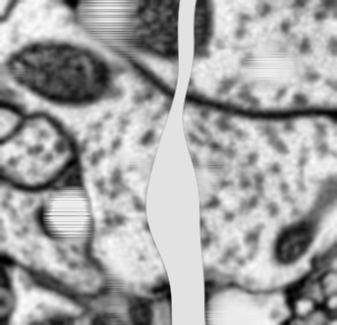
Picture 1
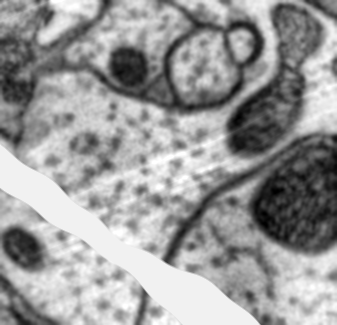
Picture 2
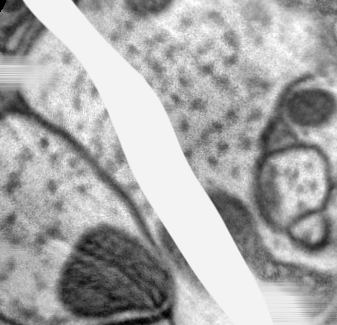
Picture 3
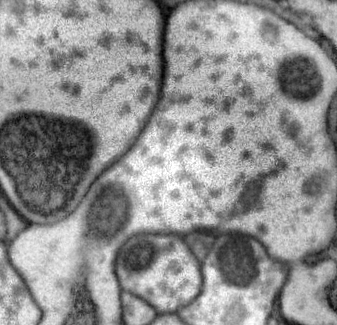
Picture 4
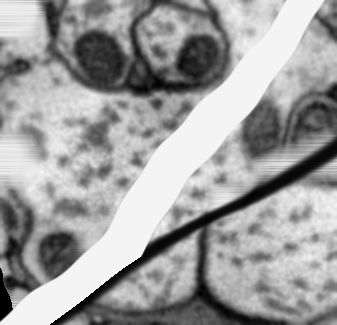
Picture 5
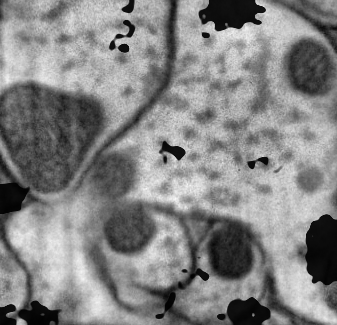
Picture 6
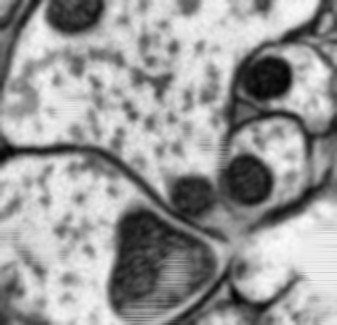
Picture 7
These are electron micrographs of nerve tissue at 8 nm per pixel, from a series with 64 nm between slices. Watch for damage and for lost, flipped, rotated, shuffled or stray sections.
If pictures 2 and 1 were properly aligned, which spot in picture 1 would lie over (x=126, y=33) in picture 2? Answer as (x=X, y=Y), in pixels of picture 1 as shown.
(x=25, y=234)

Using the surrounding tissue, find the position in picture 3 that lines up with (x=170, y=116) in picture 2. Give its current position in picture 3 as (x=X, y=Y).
(x=252, y=145)

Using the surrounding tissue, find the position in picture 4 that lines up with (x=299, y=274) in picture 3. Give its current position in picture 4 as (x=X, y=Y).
(x=89, y=317)

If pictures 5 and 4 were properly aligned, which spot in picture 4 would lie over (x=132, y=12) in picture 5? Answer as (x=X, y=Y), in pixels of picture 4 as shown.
(x=201, y=307)

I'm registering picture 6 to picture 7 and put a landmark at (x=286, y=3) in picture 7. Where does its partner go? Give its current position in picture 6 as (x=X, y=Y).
(x=303, y=279)

